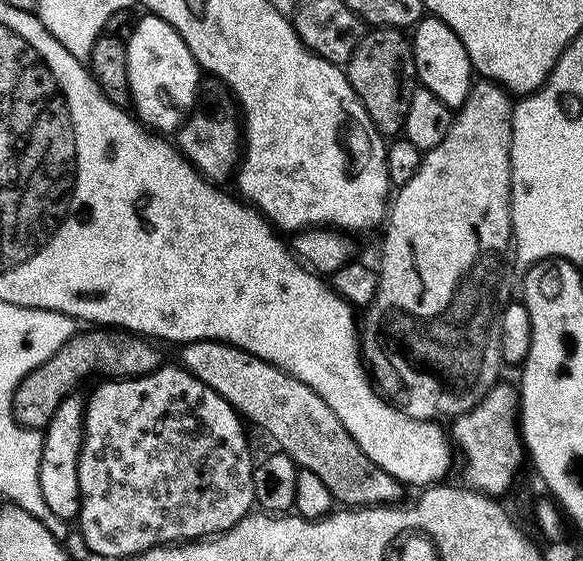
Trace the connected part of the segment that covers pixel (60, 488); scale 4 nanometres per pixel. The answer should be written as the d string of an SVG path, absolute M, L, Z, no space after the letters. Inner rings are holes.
M69 395L54 411L50 423L43 430L44 446L40 460L40 482L42 497L46 507L62 522L68 523L79 514L80 488L78 487L78 459L82 451L84 438L84 406L83 396Z

